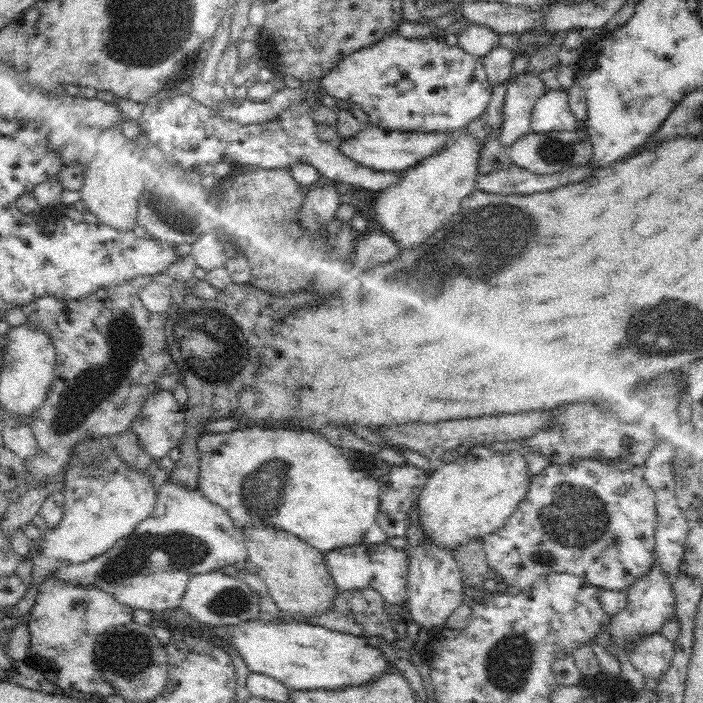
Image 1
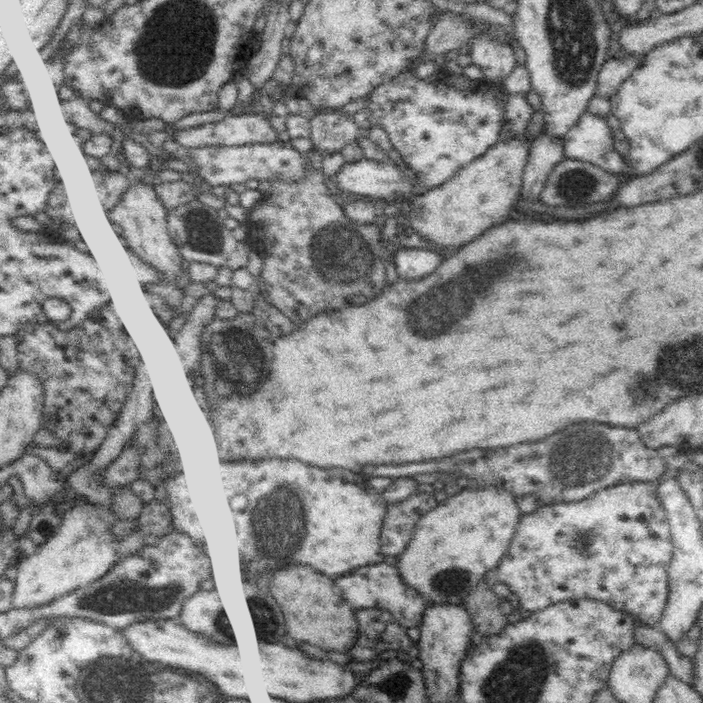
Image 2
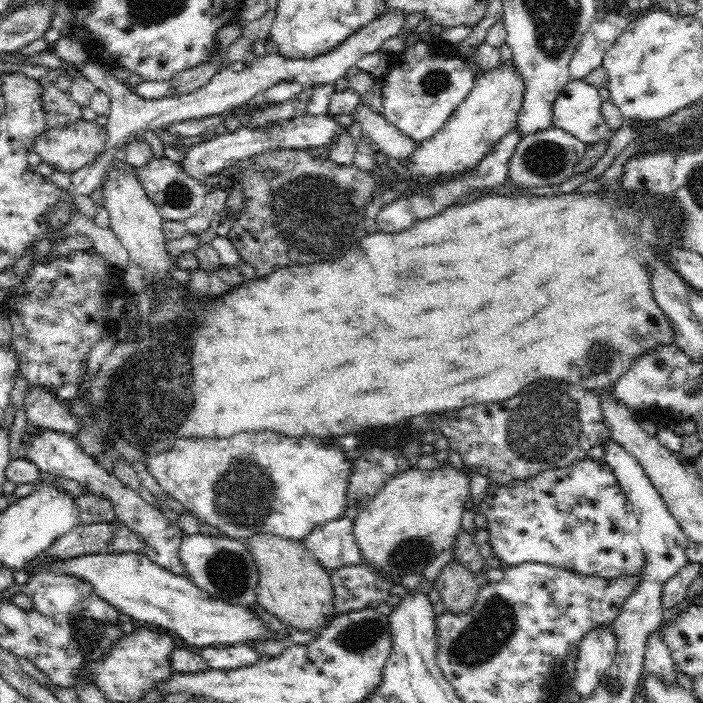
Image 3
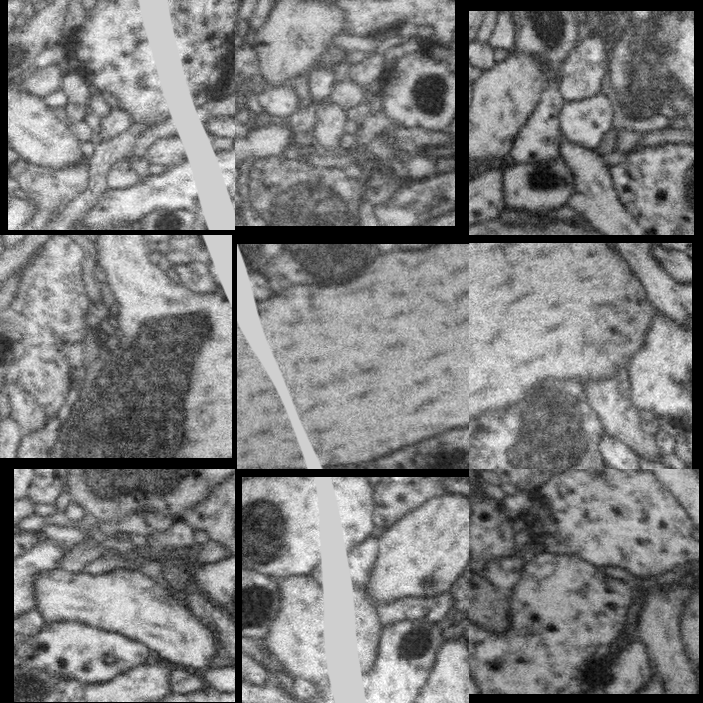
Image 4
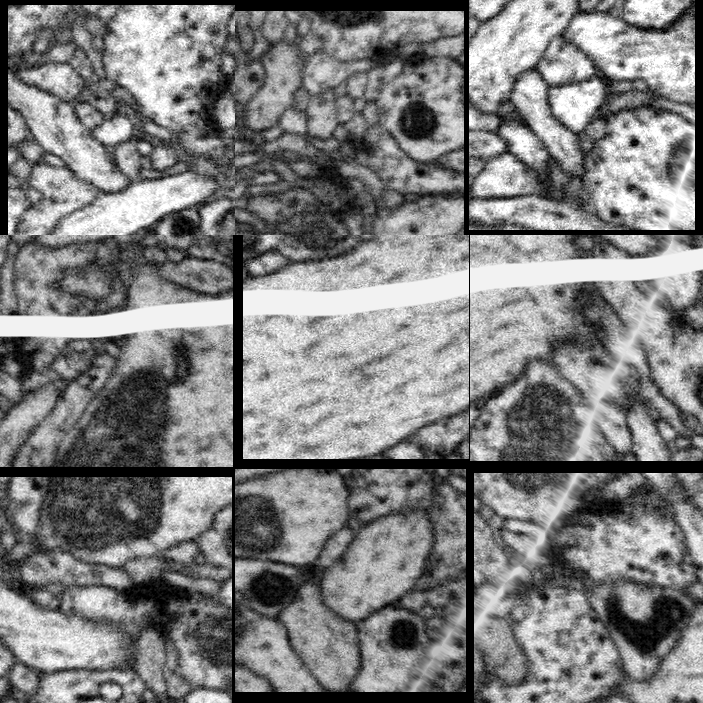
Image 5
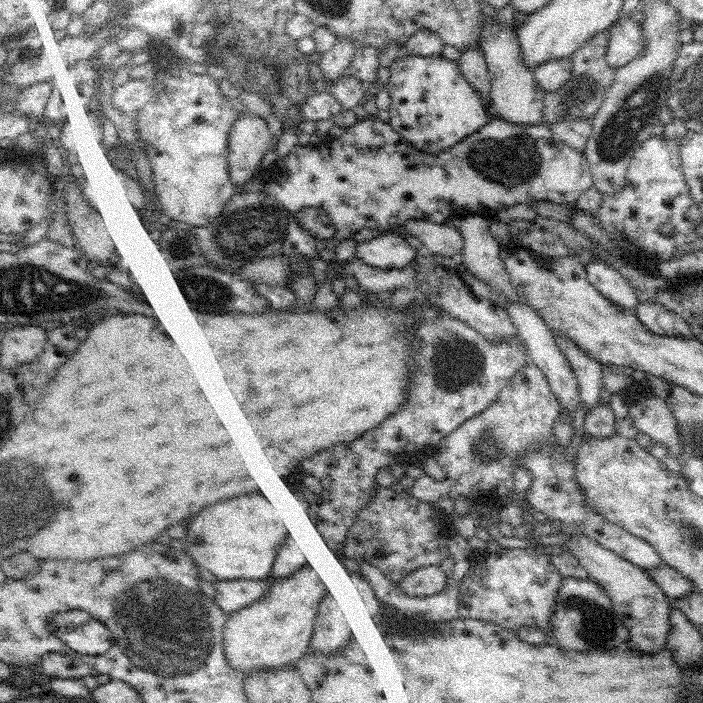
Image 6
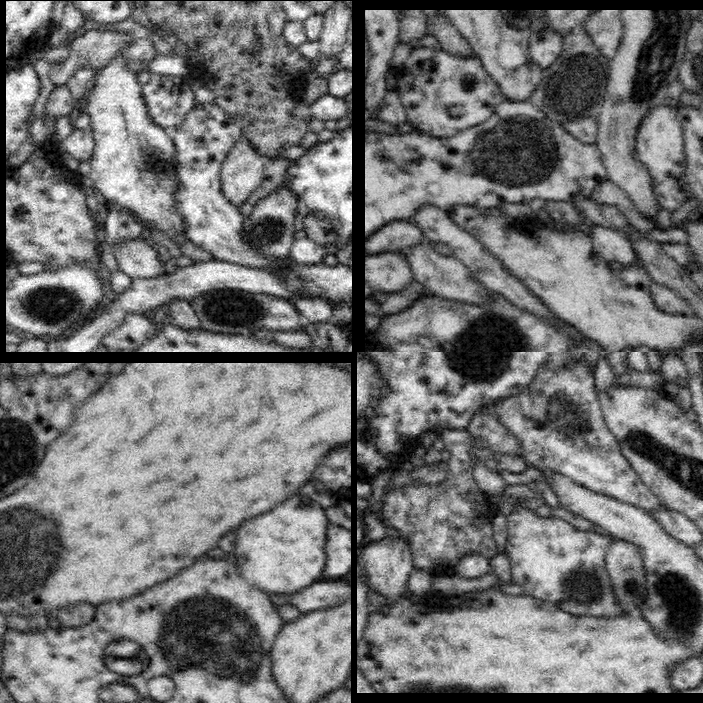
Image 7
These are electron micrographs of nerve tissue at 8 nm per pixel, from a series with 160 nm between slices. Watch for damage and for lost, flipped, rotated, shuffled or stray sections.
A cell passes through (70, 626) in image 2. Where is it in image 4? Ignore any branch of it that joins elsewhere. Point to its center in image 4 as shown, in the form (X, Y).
(90, 655)

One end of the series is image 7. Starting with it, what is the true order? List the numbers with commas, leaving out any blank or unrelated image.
7, 6, 5, 4, 3, 2, 1

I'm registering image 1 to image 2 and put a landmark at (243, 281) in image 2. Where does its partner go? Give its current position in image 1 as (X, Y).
(218, 263)

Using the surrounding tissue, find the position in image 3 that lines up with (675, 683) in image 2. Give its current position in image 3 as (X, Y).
(638, 650)

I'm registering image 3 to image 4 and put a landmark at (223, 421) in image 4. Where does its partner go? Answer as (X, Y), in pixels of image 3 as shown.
(218, 410)

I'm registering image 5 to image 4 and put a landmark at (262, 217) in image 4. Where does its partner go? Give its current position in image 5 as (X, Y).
(254, 234)

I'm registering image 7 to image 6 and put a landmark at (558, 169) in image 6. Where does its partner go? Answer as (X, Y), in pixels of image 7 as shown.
(568, 157)

